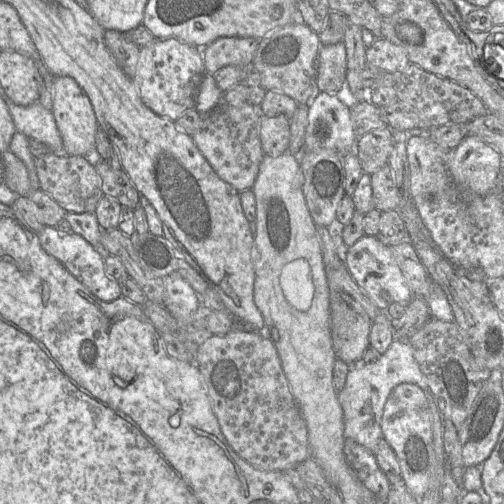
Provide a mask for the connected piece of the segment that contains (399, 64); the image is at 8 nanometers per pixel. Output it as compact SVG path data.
M383 37L366 49L366 61L369 65L390 73L401 73L410 64L405 50Z

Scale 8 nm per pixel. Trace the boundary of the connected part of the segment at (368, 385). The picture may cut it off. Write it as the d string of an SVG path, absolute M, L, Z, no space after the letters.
M394 339L385 353L372 364L364 365L359 360L351 366L345 386L338 392L337 397L343 411L344 437L357 442L372 452L377 449L379 441L383 438L381 420L385 403L391 391L400 383L412 383L421 387L425 392L429 391L426 378L422 373L413 355L412 346L405 340Z

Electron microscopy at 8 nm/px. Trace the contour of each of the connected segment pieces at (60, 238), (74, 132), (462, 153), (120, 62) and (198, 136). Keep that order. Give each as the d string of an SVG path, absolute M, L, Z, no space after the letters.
M46 227L36 233L44 251L58 261L72 276L81 282L96 298L112 302L122 296L121 285L105 272L105 255L79 234L61 235L56 228Z
M55 76L52 113L62 138L62 152L71 156L93 157L96 149L95 135L99 124L90 99L73 78Z
M466 136L454 149L448 151L448 169L453 180L478 195L496 189L496 180L502 171L503 157L489 144L476 136Z
M106 30L104 32L104 41L107 50L119 68L129 78L132 78L136 71L141 47L129 41L122 33L115 30Z
M221 103L201 114L199 129L191 136L194 144L217 175L239 192L251 189L265 155L260 142L260 118L257 107L250 104L232 106Z

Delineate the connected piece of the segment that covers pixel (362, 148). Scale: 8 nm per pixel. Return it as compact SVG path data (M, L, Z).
M389 127L372 129L360 136L356 143L356 156L364 173L369 175L389 164L392 150L393 138Z

